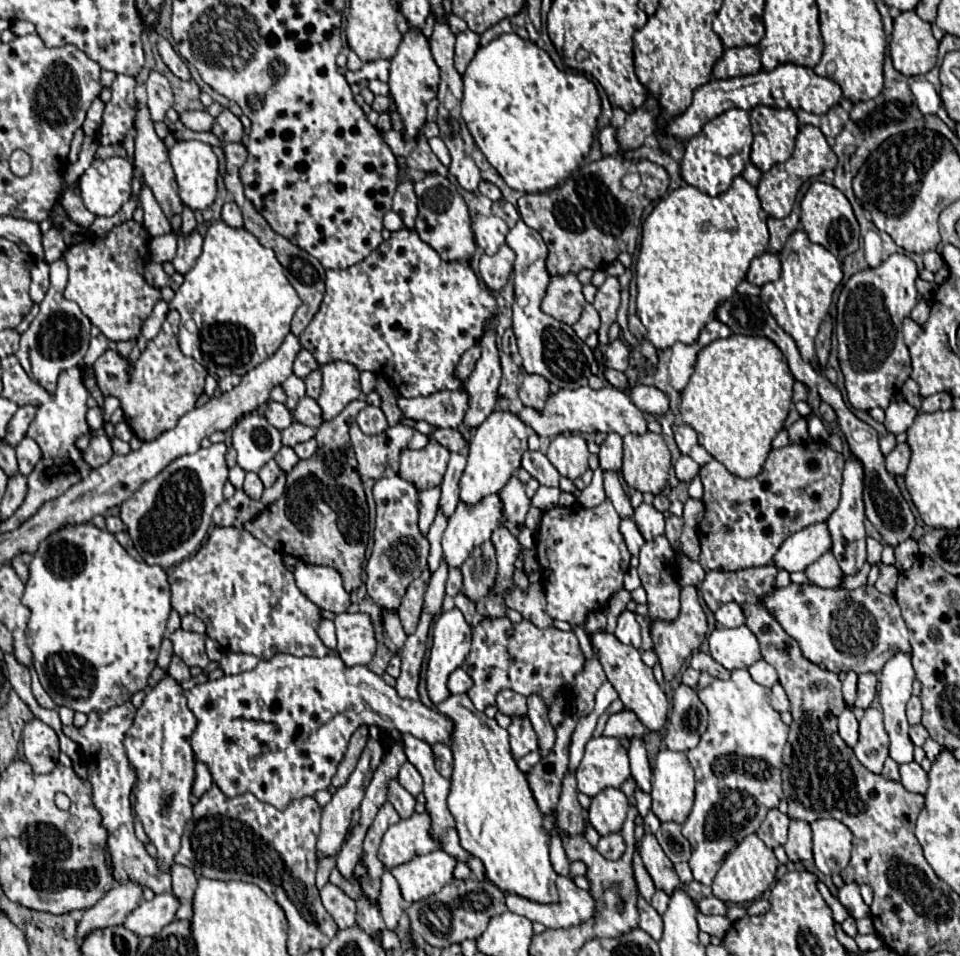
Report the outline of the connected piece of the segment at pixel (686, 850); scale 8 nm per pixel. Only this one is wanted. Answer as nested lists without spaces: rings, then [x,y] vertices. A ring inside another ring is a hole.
[[[662,823],[662,827],[656,831],[656,839],[672,863],[690,859],[690,843],[680,831],[682,827],[678,823]]]

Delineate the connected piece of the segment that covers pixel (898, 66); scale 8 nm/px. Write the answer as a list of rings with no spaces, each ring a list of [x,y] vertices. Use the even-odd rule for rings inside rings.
[[[904,11],[894,19],[894,31],[892,31],[892,41],[890,41],[890,57],[892,57],[894,69],[900,71],[906,77],[926,75],[936,65],[938,41],[932,35],[930,23],[918,19],[916,11]]]

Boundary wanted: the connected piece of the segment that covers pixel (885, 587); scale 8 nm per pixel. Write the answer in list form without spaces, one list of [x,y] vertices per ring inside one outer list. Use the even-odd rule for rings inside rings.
[[[878,563],[880,565],[880,577],[878,577],[878,591],[884,595],[894,595],[894,587],[898,581],[898,569],[886,563]]]

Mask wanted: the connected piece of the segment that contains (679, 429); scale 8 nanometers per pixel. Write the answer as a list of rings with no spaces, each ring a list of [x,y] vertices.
[[[676,425],[674,435],[676,435],[676,443],[678,443],[678,449],[682,455],[690,455],[692,447],[698,445],[698,435],[686,425]]]

